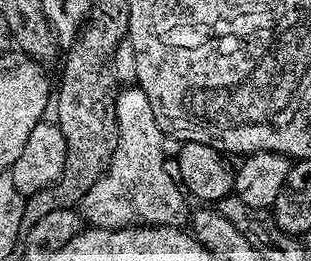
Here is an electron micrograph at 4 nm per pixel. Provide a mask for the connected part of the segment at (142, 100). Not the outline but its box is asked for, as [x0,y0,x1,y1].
[78,87,184,229]

